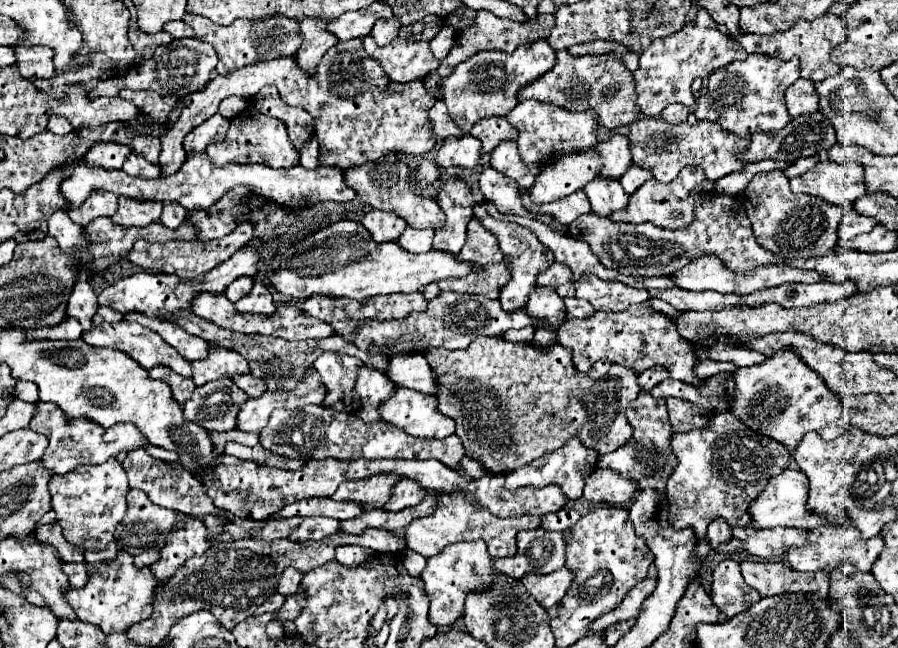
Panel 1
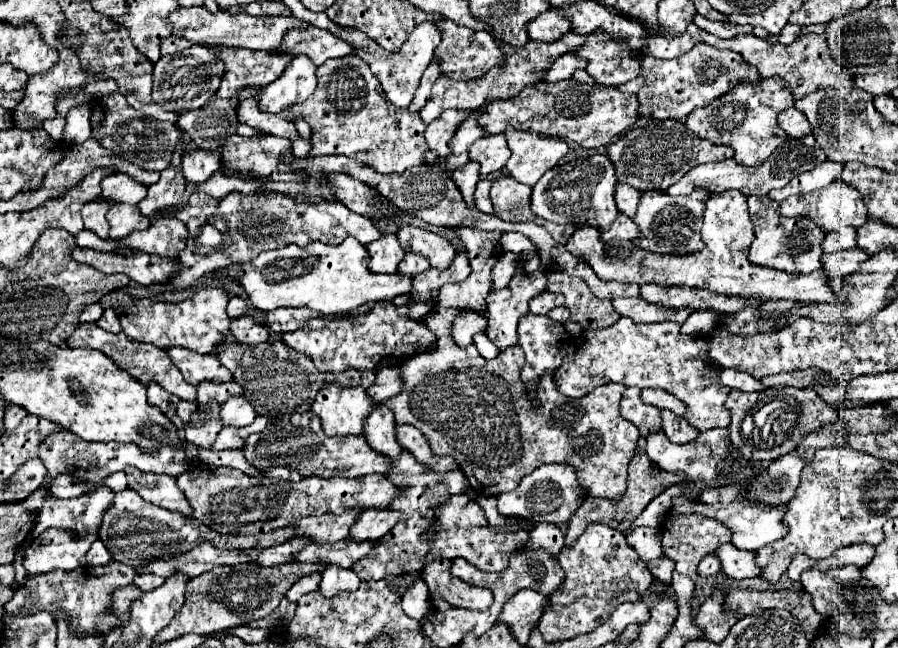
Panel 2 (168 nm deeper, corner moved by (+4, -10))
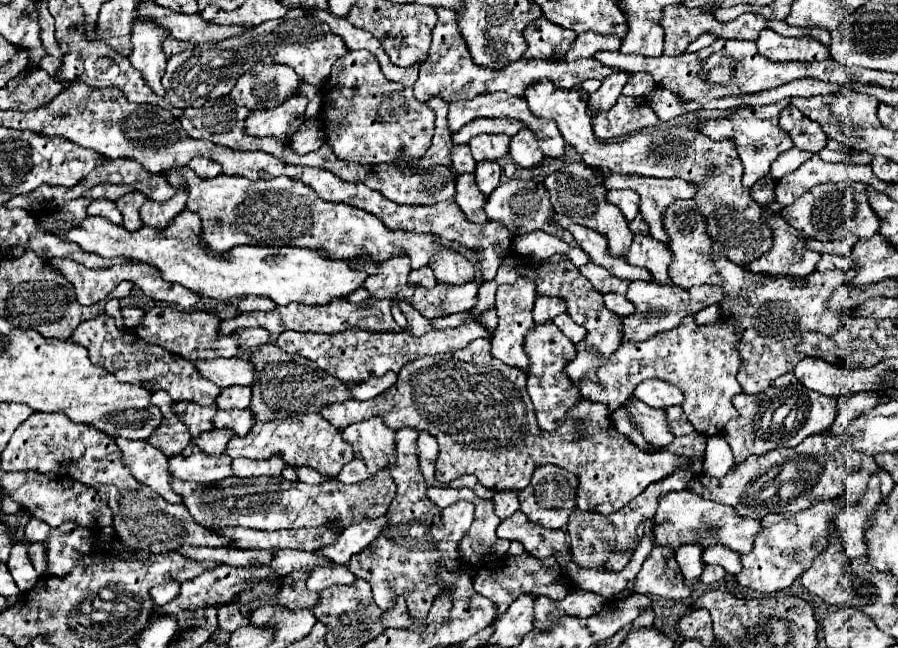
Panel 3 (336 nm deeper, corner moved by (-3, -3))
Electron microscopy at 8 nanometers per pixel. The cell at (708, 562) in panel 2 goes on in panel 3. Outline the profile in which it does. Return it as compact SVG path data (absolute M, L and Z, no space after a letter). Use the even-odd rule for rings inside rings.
M706 565L704 567L704 573L702 573L702 581L706 583L706 585L710 585L710 583L714 583L714 581L718 581L718 579L724 579L724 569L720 569L718 565Z

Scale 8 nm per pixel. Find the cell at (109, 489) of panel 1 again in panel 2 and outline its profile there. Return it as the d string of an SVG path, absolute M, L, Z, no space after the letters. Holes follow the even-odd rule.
M105 486L71 500L55 496L45 498L39 520L31 530L31 538L37 538L47 528L61 528L65 532L97 532L101 516L113 500L113 492Z

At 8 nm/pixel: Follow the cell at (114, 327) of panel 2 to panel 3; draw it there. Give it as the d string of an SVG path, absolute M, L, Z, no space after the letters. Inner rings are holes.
M122 307L120 313L122 313L122 321L124 321L126 329L132 329L134 325L138 325L138 321L142 317L142 311L136 307Z

